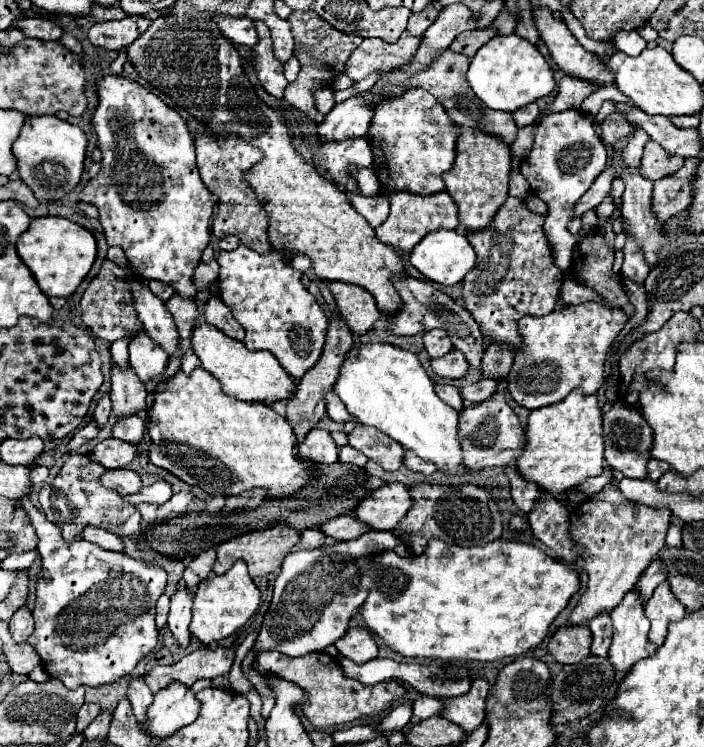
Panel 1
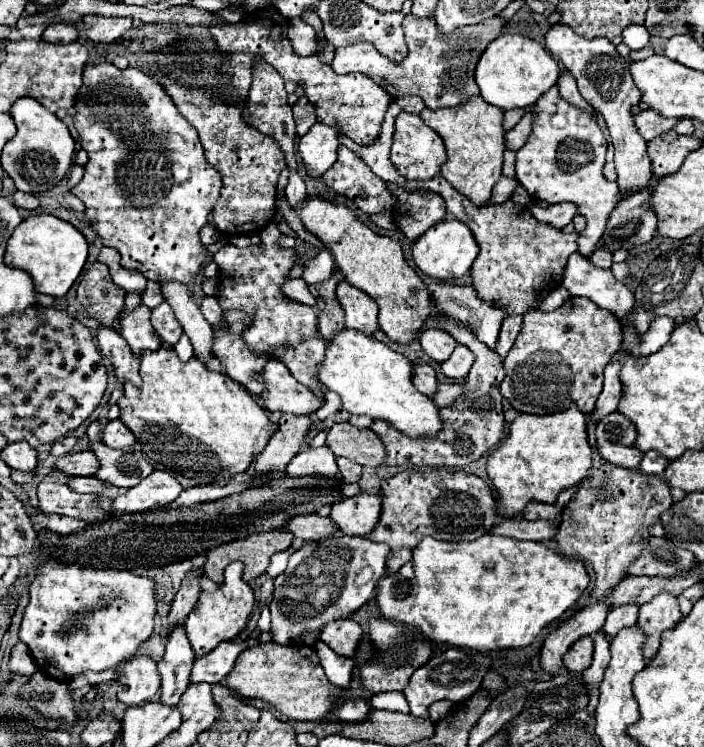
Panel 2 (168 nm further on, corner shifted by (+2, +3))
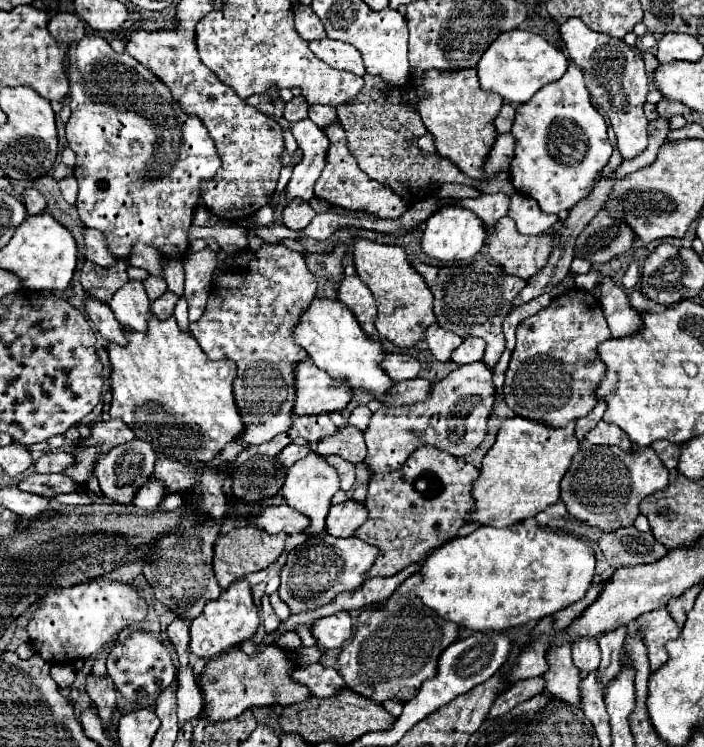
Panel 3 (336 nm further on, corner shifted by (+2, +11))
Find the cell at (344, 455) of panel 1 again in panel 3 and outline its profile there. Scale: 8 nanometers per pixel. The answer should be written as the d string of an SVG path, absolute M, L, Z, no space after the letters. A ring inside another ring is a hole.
M328 457L328 463L330 463L332 467L336 467L336 471L338 471L340 483L342 483L340 487L342 487L344 491L352 489L354 481L356 481L356 469L354 469L354 465L348 463L348 461L342 461L340 457Z

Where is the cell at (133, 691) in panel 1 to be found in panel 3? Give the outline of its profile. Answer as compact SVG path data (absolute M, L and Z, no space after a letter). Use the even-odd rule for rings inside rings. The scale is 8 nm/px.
M136 631L130 637L116 641L108 653L106 667L108 667L108 677L116 685L116 691L134 705L142 703L144 699L156 695L164 687L168 687L176 673L172 657L170 657L168 649L162 645L162 641L158 641L154 635L142 633L142 631Z

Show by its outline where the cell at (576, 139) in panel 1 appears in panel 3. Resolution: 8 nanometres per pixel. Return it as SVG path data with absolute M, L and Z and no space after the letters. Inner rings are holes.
M570 65L568 71L558 81L554 81L554 85L546 85L546 89L540 89L530 101L526 101L526 105L516 109L512 135L516 137L516 151L510 165L512 183L516 191L534 197L544 213L570 211L578 201L590 195L598 171L608 163L612 155L612 145L606 135L606 121L590 103L582 71L576 65Z

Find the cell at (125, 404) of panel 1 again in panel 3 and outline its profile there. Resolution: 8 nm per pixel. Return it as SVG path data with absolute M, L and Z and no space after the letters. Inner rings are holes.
M88 297L86 299L86 313L92 319L94 327L98 329L98 333L104 337L104 341L118 343L118 345L128 345L128 339L126 339L126 333L124 333L122 325L116 321L112 309L106 303L102 303L94 297Z

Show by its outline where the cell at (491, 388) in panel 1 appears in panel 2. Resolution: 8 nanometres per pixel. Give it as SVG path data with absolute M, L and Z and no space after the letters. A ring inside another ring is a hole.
M440 383L438 391L432 395L432 401L438 407L448 407L450 403L454 403L454 399L458 395L462 395L462 391L464 391L462 385L444 385L444 383Z

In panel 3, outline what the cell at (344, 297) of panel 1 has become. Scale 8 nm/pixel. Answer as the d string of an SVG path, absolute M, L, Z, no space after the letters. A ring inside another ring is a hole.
M350 275L350 277L342 279L342 285L338 289L338 299L354 313L354 317L358 319L364 333L374 335L374 331L376 331L376 327L374 327L376 303L374 303L370 289L358 275Z

